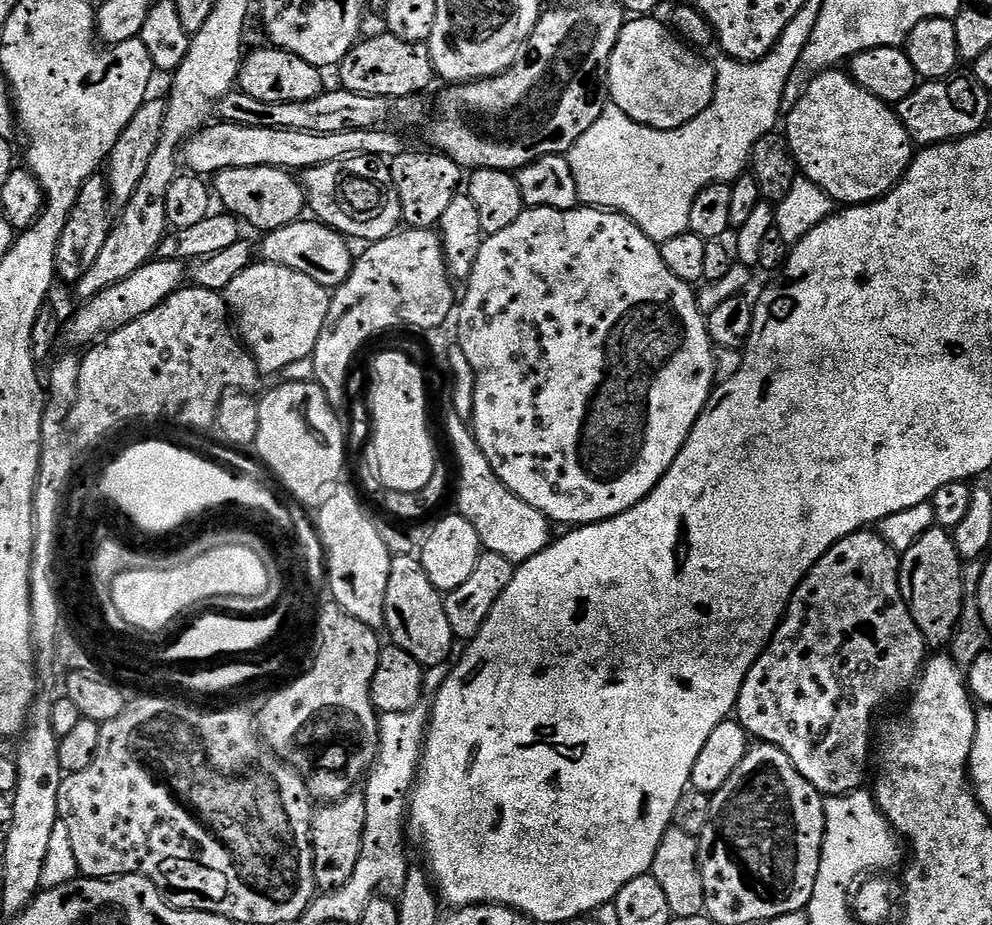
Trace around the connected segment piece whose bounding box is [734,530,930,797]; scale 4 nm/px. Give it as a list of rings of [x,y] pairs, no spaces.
[[[879,531],[855,532],[838,541],[797,586],[780,625],[772,635],[772,641],[764,647],[764,652],[756,659],[754,666],[750,666],[750,674],[746,674],[746,682],[742,682],[742,690],[738,694],[734,716],[747,730],[749,737],[778,746],[778,750],[782,750],[782,754],[786,754],[786,758],[794,762],[798,774],[802,774],[802,778],[806,778],[806,782],[814,785],[825,797],[847,796],[849,792],[855,792],[863,785],[860,783],[868,772],[868,751],[872,748],[872,719],[875,718],[876,711],[887,700],[902,695],[904,691],[907,693],[915,685],[930,656],[930,645],[924,639],[922,630],[918,630],[914,618],[910,618],[910,610],[900,593],[900,562],[901,557],[897,551],[884,540]]]

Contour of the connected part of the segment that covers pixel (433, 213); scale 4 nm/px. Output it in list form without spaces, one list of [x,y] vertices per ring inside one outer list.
[[[409,150],[401,156],[391,157],[390,160],[394,186],[402,202],[403,223],[408,228],[435,229],[443,212],[448,209],[450,202],[462,188],[462,169],[449,156],[436,150],[427,151]]]

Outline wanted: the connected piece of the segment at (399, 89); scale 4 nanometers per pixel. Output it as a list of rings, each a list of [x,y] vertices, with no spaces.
[[[387,34],[372,36],[369,40],[361,39],[348,51],[346,58],[342,58],[338,66],[339,72],[339,87],[354,94],[371,96],[419,96],[427,93],[432,80],[437,79],[436,67],[432,65],[427,44],[402,42],[402,38]]]

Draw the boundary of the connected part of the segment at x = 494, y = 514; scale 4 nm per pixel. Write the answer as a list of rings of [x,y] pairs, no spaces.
[[[449,411],[446,428],[460,466],[460,494],[458,496],[459,515],[467,518],[475,526],[480,535],[481,545],[494,554],[502,554],[502,558],[510,558],[519,566],[525,560],[534,558],[543,548],[548,547],[554,539],[553,525],[548,517],[518,498],[501,482],[498,474],[490,466],[486,454],[478,446],[472,444],[476,436],[471,432],[469,423]]]

